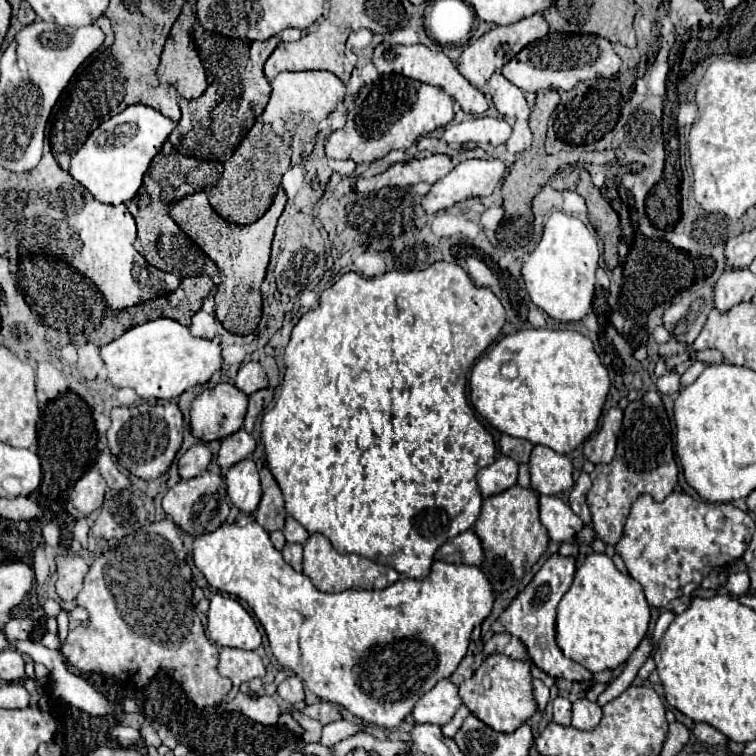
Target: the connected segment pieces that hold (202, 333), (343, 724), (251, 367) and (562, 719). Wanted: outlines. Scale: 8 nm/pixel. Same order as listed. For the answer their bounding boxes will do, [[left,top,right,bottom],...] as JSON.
[[190,310,216,338],[322,720,364,746],[234,362,268,394],[554,698,572,726]]

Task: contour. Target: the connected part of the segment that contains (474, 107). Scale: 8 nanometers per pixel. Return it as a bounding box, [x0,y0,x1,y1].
[372,42,488,116]

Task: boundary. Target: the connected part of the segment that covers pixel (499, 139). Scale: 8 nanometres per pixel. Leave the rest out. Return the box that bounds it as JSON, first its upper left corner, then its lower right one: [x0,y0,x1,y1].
[442,118,512,144]

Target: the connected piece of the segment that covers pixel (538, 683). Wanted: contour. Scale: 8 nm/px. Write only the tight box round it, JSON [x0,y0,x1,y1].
[532,679,550,712]

